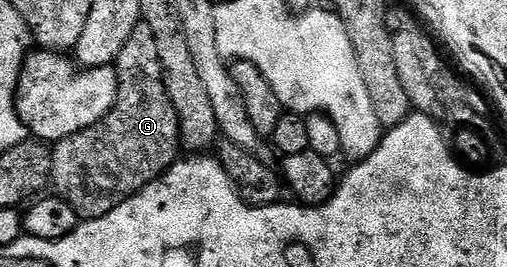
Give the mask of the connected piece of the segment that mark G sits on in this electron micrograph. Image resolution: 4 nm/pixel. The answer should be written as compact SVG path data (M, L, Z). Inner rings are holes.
M141 21L134 34L124 44L116 67L118 69L119 92L116 104L95 126L76 132L64 140L53 143L52 186L57 197L69 204L79 219L103 217L133 194L138 194L150 182L162 177L175 162L179 161L182 130L178 127L178 113L166 91L158 53L154 51L152 28Z

